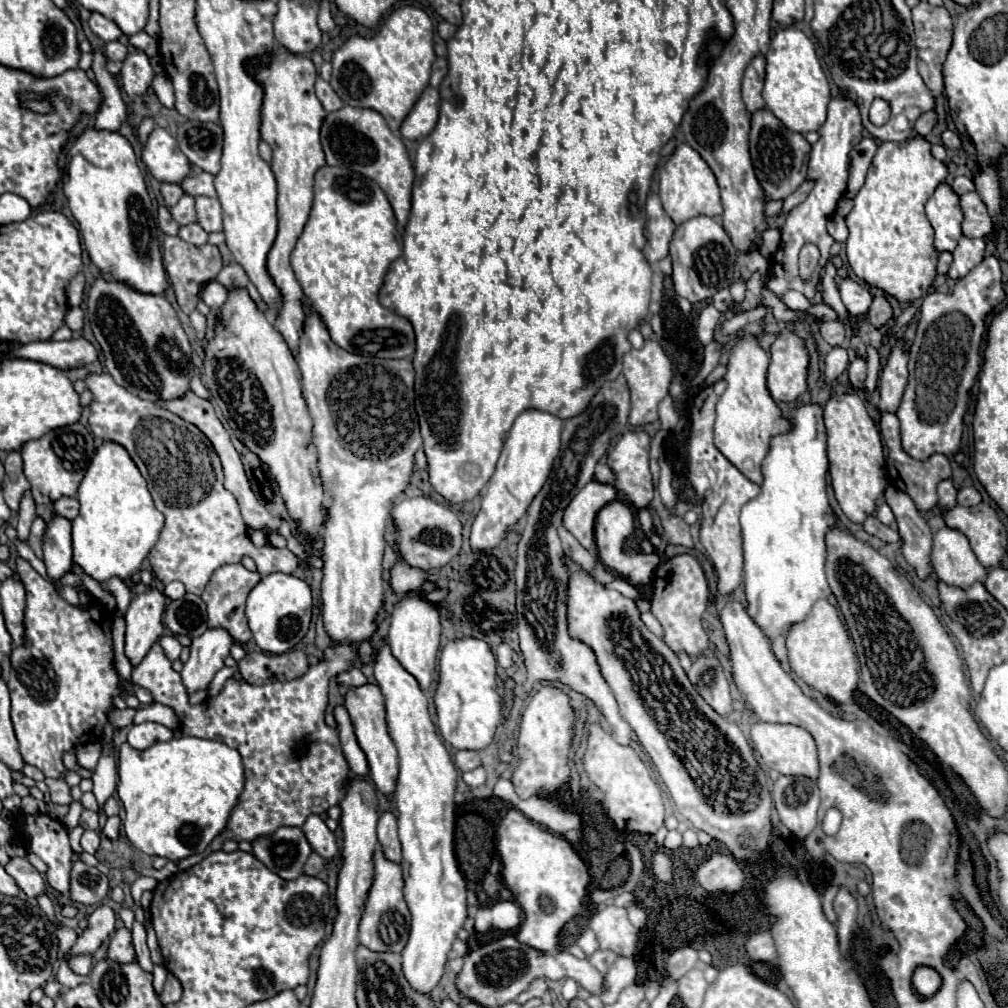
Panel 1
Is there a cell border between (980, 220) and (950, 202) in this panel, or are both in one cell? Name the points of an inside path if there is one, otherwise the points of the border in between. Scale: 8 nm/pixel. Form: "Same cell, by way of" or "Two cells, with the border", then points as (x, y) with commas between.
Two cells, with the border (960, 196), (960, 205), (963, 213), (963, 221), (961, 224), (963, 236)

